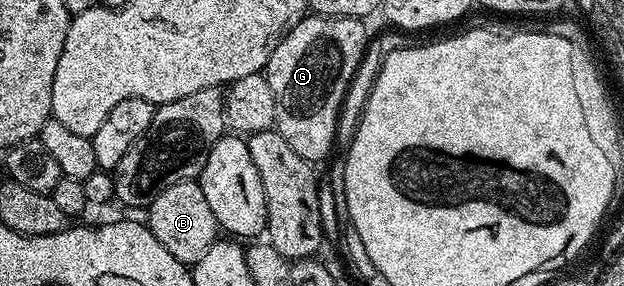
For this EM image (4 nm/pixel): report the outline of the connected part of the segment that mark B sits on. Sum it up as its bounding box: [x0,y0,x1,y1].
[145,180,221,266]

